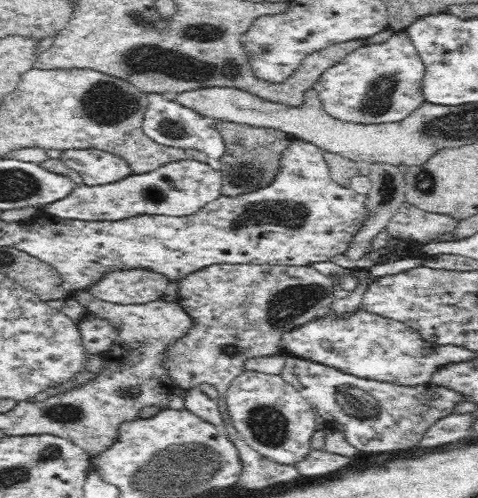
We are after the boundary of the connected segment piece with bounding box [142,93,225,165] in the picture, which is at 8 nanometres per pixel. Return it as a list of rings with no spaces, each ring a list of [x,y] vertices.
[[[147,93],[147,107],[142,128],[148,138],[158,144],[182,149],[201,150],[209,156],[209,161],[218,165],[224,156],[225,141],[215,127],[208,126],[207,117],[198,114],[194,109],[170,100],[166,94]]]

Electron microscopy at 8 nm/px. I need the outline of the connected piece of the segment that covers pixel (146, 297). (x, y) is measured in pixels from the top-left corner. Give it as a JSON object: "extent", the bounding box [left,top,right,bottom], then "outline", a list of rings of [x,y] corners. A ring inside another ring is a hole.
{"extent":[88,268,171,304],"outline":[[[125,268],[104,273],[88,288],[96,298],[112,304],[146,304],[160,300],[171,282],[149,268]]]}

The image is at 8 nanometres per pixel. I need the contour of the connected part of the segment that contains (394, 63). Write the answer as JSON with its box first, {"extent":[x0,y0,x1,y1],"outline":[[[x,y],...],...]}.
{"extent":[313,29,425,124],"outline":[[[407,29],[394,32],[386,42],[362,45],[361,47],[355,48],[350,54],[347,54],[338,64],[327,68],[319,77],[318,80],[314,83],[313,90],[319,96],[319,99],[322,101],[322,106],[324,110],[334,118],[345,120],[348,122],[357,122],[357,123],[366,123],[366,124],[378,124],[383,122],[394,122],[406,118],[415,108],[418,108],[423,103],[422,96],[422,85],[425,75],[425,66],[422,62],[420,53],[418,49],[414,46],[413,40],[408,35]]]}

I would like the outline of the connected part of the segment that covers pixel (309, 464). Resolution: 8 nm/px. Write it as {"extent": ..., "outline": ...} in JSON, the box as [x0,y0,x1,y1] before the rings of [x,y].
{"extent":[293,449,352,480],"outline":[[[311,449],[304,459],[295,462],[293,465],[306,480],[306,478],[324,476],[324,474],[334,472],[334,470],[345,468],[348,466],[350,458],[352,457]]]}

